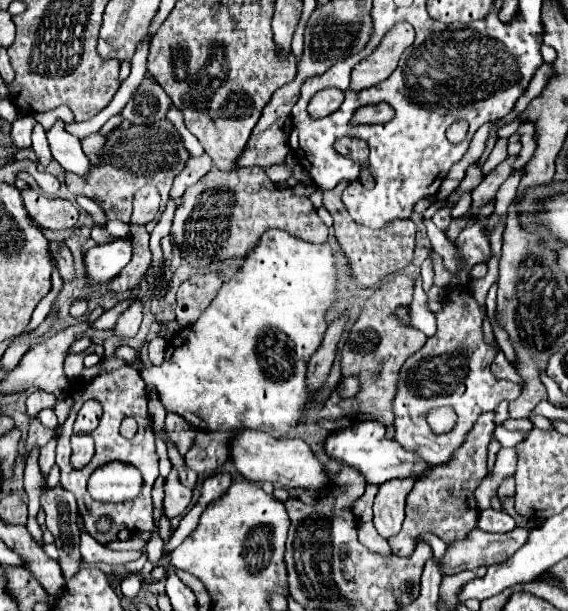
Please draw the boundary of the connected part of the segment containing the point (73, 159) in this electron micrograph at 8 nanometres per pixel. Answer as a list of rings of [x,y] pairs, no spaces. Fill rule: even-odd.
[[[55,122],[55,126],[47,132],[47,140],[53,152],[53,158],[67,170],[73,174],[89,174],[89,158],[83,154],[81,150],[81,142],[79,138],[75,138],[73,134],[69,134],[63,128],[63,122]]]

